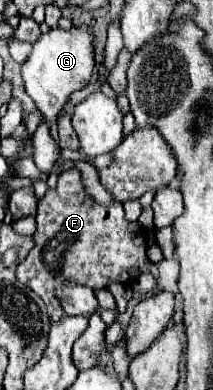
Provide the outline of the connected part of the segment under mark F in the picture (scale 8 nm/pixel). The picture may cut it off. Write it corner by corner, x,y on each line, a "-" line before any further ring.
61,172
57,186
53,190
47,190
45,198
39,202
35,248
29,252
25,262
21,262
17,266
17,280
21,284
29,286
35,294
39,294
43,298
47,312
51,316
51,322
57,322
63,316
63,308
55,300
53,292
55,292
55,288
59,286
61,280
71,278
79,284
85,284
93,290
99,290
99,288
105,288
105,284
111,282
111,280
129,284
133,280
137,268
143,268
143,272
151,272
153,276
157,276
157,266
147,260
145,250
147,250
147,240
145,240
145,232
143,232
141,224
129,222
125,218
121,202
115,202
111,206
99,206
85,194
85,190
81,186
79,172

